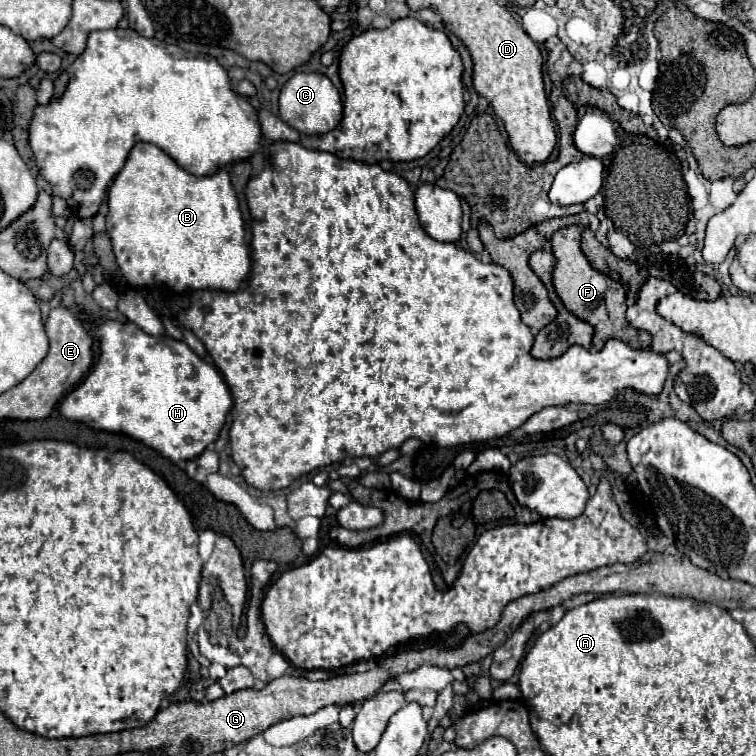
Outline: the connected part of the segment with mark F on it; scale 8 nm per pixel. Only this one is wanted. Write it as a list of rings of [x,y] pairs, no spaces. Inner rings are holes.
[[[566,226],[566,228],[556,230],[554,236],[550,238],[550,248],[552,248],[552,254],[556,256],[552,282],[554,282],[558,298],[574,316],[592,324],[592,328],[594,328],[592,346],[596,350],[600,350],[606,344],[606,340],[610,340],[610,338],[620,338],[622,342],[626,342],[632,348],[644,348],[644,332],[632,328],[626,320],[624,286],[590,266],[590,262],[586,260],[586,256],[580,250],[580,234],[582,234],[582,226]]]

